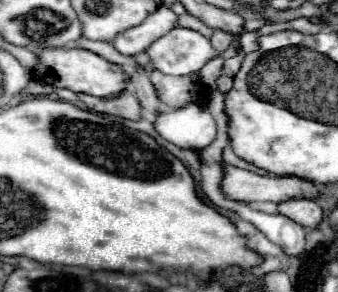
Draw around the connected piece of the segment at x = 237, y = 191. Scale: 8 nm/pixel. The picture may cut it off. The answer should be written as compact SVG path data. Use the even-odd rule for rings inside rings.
M224 165L222 175L222 193L234 201L288 201L290 197L306 197L312 199L318 189L310 181L302 181L296 177L274 177L274 175L258 175L248 169L238 169L234 165Z

